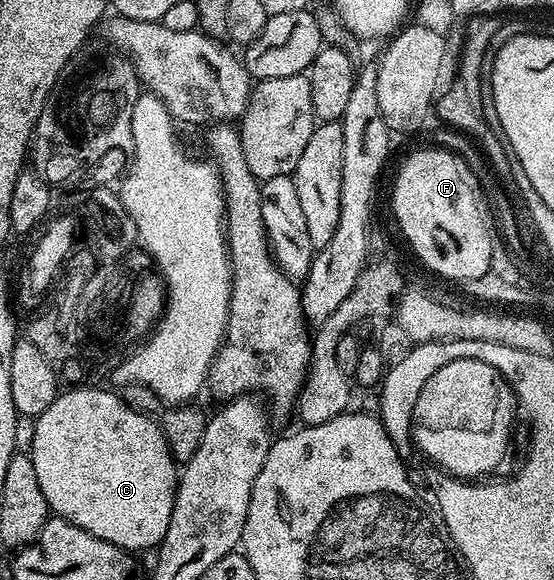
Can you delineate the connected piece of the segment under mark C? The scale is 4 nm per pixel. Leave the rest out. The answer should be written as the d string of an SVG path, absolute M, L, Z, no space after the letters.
M101 387L62 390L57 400L42 415L36 416L36 422L31 458L50 512L130 553L160 547L167 525L171 525L179 478L178 464L160 425L143 413L135 413L116 390L104 391Z

